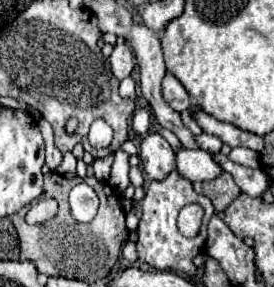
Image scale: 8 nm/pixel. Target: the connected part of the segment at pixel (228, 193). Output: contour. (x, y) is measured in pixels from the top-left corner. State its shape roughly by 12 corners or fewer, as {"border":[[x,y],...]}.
{"border":[[232,175],[200,183],[200,193],[222,213],[240,195]]}

